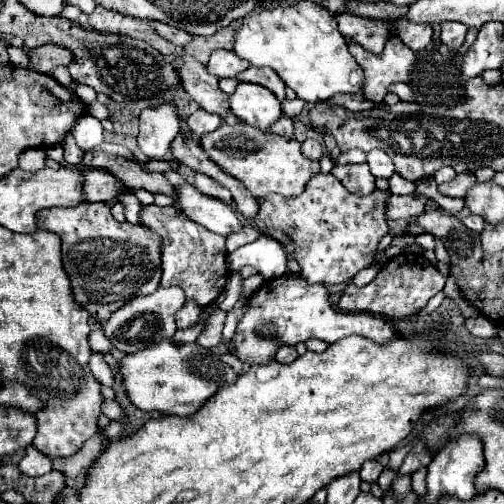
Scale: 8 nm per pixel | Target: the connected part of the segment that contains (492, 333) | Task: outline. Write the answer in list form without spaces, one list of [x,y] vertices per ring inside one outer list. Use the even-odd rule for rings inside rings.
[[[479,315],[475,319],[467,319],[467,329],[483,339],[497,339],[497,325],[491,323],[491,319]]]

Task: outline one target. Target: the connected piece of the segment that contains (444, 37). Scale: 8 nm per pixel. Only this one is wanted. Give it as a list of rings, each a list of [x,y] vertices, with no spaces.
[[[441,23],[441,41],[451,49],[457,51],[463,43],[465,43],[465,35],[467,35],[467,27],[463,27],[463,23]]]

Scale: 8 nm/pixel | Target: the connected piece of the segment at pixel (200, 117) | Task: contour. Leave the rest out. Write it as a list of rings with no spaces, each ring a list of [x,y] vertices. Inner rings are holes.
[[[203,109],[195,111],[195,113],[187,119],[187,127],[189,127],[195,135],[199,135],[199,137],[205,135],[205,133],[215,131],[221,123],[223,123],[223,119],[221,119],[219,115],[207,113],[207,111],[203,111]]]

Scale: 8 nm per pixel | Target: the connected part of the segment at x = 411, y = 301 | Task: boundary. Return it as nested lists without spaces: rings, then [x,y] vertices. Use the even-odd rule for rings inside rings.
[[[403,251],[401,255],[389,259],[377,277],[367,283],[365,287],[355,287],[353,283],[347,283],[347,287],[341,291],[341,297],[337,301],[337,307],[341,311],[363,311],[363,313],[375,313],[375,315],[387,315],[387,317],[409,317],[421,311],[427,301],[439,293],[445,287],[447,277],[441,275],[435,265],[431,265],[421,253]]]

